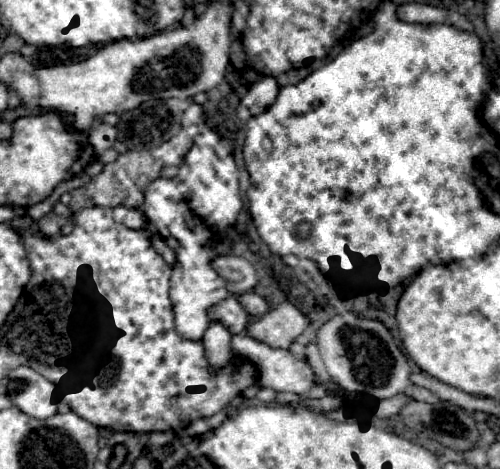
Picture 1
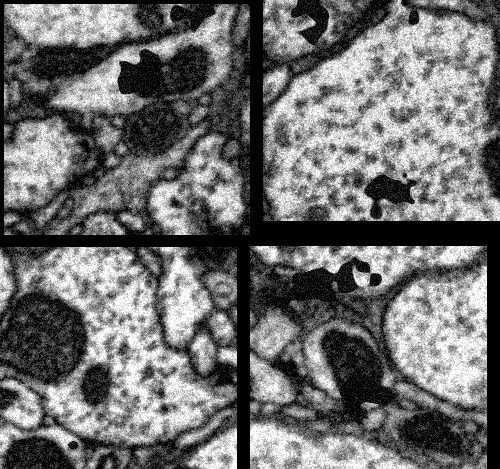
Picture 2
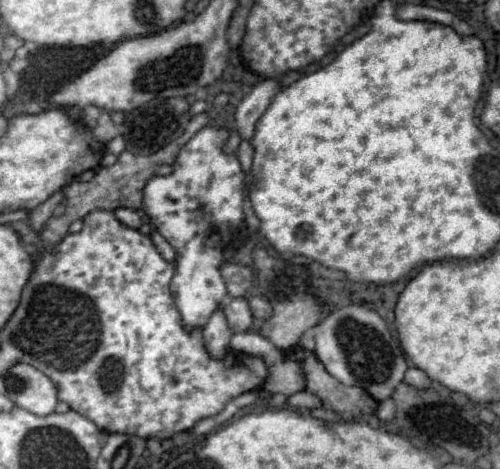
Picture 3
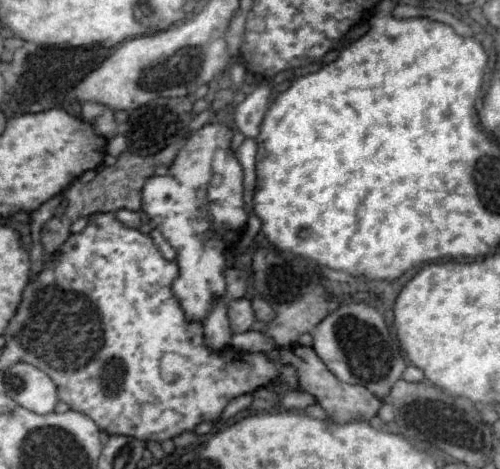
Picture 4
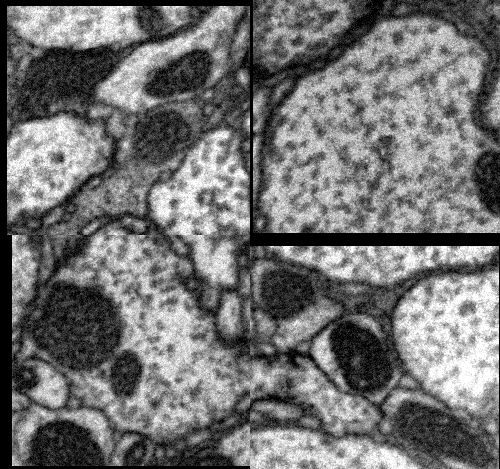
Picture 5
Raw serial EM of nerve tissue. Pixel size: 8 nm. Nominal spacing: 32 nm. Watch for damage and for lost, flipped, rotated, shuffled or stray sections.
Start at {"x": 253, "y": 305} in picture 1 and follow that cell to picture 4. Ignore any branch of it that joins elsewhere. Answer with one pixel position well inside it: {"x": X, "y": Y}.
{"x": 265, "y": 313}

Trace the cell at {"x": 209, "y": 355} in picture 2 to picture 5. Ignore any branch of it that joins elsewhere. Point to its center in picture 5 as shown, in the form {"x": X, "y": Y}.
{"x": 229, "y": 317}

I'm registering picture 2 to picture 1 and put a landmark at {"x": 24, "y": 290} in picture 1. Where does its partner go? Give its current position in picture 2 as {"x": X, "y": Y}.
{"x": 10, "y": 302}

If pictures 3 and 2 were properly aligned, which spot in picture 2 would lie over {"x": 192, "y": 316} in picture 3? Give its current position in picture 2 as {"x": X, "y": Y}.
{"x": 178, "y": 328}

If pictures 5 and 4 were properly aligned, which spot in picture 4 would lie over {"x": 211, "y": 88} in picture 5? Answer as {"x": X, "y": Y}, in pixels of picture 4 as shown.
{"x": 205, "y": 83}

